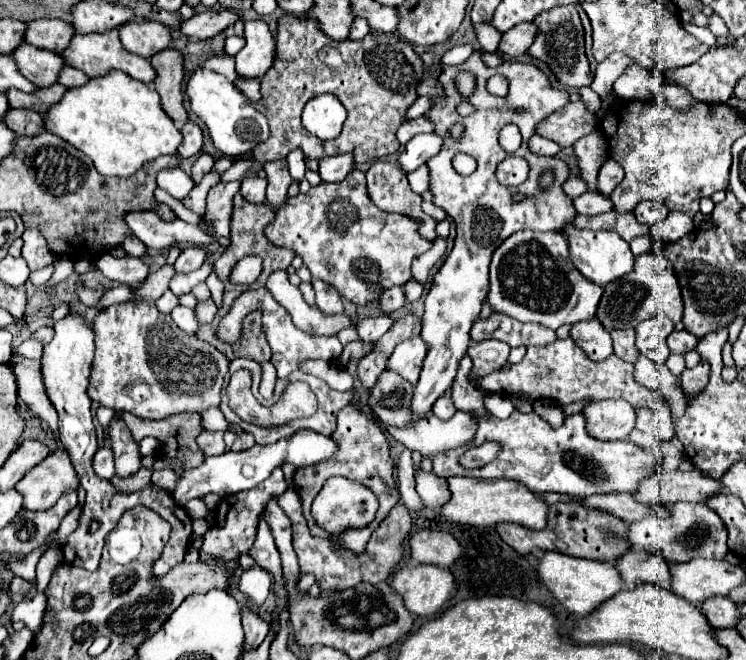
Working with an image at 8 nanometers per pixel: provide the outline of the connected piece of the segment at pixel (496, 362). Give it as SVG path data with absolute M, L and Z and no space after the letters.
M484 340L484 342L470 344L468 354L474 362L472 372L478 378L482 378L482 376L502 370L506 366L510 348L508 348L508 344L500 344L500 340Z

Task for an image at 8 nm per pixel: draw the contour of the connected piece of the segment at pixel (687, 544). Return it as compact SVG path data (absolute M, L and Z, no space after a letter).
M666 504L670 510L670 518L646 518L640 522L632 522L632 528L628 532L628 538L632 544L642 546L648 550L648 532L654 532L656 536L656 548L660 556L664 556L668 562L688 562L696 556L700 558L714 558L714 560L726 560L728 544L728 530L720 516L708 506L708 504Z

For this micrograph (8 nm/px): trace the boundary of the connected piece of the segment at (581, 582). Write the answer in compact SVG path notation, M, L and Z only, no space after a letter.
M544 552L538 564L540 580L548 586L548 590L558 598L558 602L574 616L586 618L596 608L600 608L606 600L616 596L616 592L624 590L624 582L620 578L620 572L616 572L614 564L608 562L592 562L584 558L566 556L560 552Z

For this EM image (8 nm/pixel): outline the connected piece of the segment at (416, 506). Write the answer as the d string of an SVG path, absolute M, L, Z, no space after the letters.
M404 450L400 454L398 460L398 490L400 490L400 498L404 502L404 506L410 512L420 512L424 510L424 504L416 492L416 482L414 482L414 472L412 472L412 458L410 458L412 450Z

